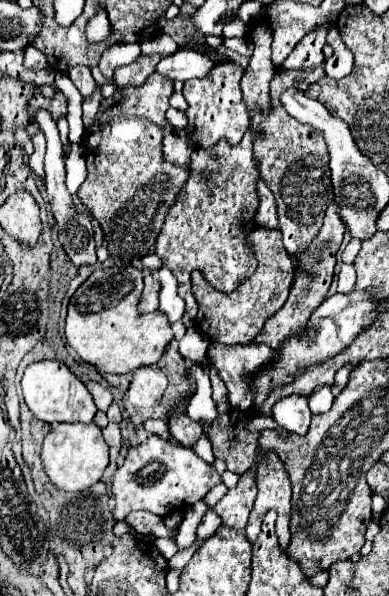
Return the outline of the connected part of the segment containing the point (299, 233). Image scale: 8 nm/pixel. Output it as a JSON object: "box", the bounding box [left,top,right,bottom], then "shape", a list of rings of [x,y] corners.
{"box":[252,65,334,257],"shape":[[[324,65],[316,69],[306,71],[276,71],[274,79],[270,81],[270,97],[272,97],[272,113],[264,115],[256,111],[252,115],[252,127],[258,129],[264,137],[254,141],[256,159],[260,161],[260,177],[264,183],[268,183],[268,189],[276,197],[278,207],[278,219],[280,219],[280,231],[284,235],[284,247],[290,253],[290,257],[302,255],[302,251],[308,251],[312,239],[320,233],[320,225],[324,219],[326,207],[334,201],[332,195],[332,183],[330,183],[330,171],[328,171],[328,151],[322,135],[314,131],[312,127],[292,119],[282,103],[278,101],[280,91],[286,87],[298,87],[308,89],[308,85],[316,83],[324,75]]]}

